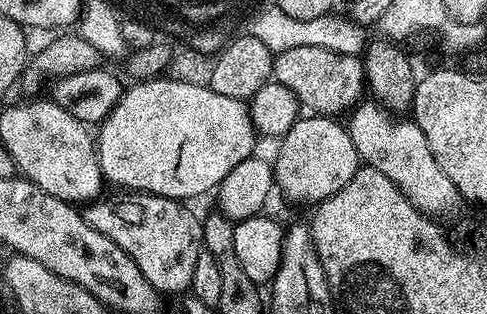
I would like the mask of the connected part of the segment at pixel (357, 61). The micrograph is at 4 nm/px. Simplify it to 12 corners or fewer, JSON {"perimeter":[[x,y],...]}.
{"perimeter":[[320,47],[275,53],[272,78],[318,116],[363,101],[361,57]]}

